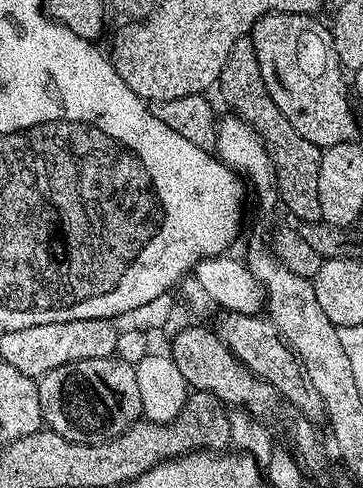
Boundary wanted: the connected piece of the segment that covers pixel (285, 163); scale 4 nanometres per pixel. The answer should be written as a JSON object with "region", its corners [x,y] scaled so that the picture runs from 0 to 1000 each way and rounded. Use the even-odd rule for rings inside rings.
{"region":[[[686,78],[650,86],[650,94],[639,94],[639,111],[628,111],[628,127],[617,127],[617,143],[606,152],[598,178],[612,180],[612,197],[634,219],[625,223],[642,225],[722,277],[722,289],[744,309],[744,322],[766,359],[766,406],[774,424],[788,424],[832,459],[879,457],[887,449],[882,332],[890,305],[848,291],[848,283],[826,283],[804,250],[793,250],[793,242],[771,234],[771,217],[749,209],[749,193],[738,193],[727,176],[727,160],[716,152],[716,127],[705,127],[705,102]]]}

